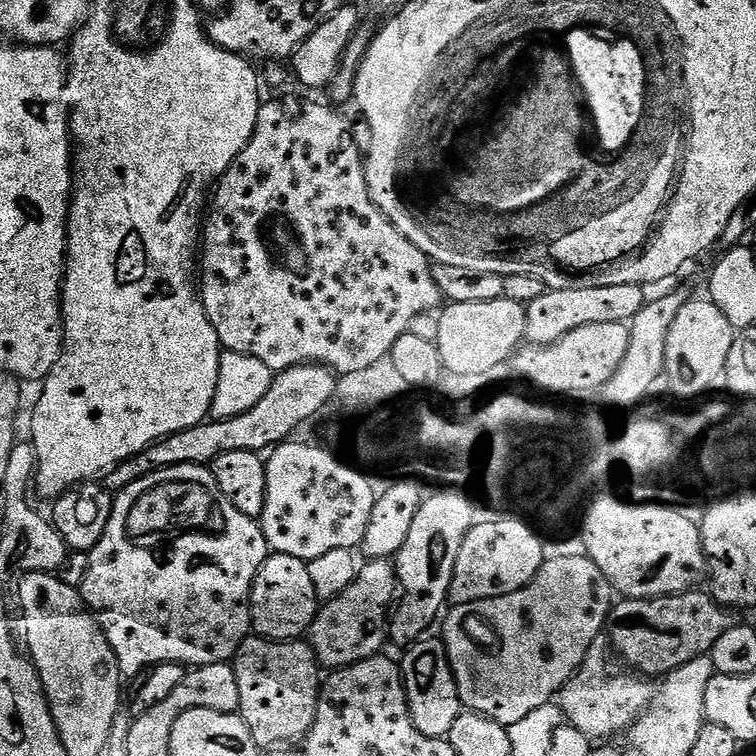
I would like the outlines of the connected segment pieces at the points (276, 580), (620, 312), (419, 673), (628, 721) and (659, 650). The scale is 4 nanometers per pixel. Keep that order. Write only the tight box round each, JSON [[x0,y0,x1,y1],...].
[[250,552,318,642],[524,283,644,348],[402,639,462,740],[558,643,654,738],[610,591,734,678]]

